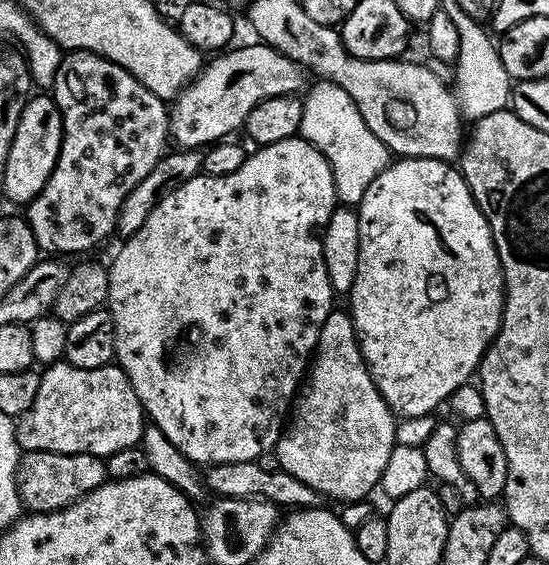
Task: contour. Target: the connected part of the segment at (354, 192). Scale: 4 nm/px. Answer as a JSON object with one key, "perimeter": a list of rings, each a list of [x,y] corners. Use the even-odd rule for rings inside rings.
{"perimeter":[[[318,80],[314,83],[306,90],[308,93],[302,100],[303,116],[298,134],[327,157],[332,167],[338,202],[349,203],[353,207],[361,203],[367,186],[389,165],[391,153],[367,127],[347,91],[331,81]],[[337,117],[343,117],[341,125],[337,125]]]}

